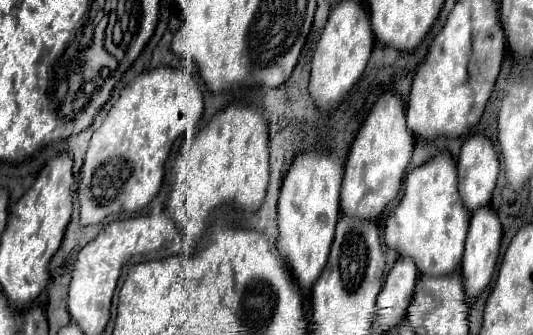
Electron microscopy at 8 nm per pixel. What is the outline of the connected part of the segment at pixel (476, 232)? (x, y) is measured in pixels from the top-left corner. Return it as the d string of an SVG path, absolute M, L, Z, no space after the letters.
M486 205L486 207L480 207L476 213L472 213L464 259L462 259L462 279L464 279L468 303L476 301L478 295L490 285L496 263L498 263L498 255L500 255L500 239L502 239L502 225L500 225L500 219L492 207Z

